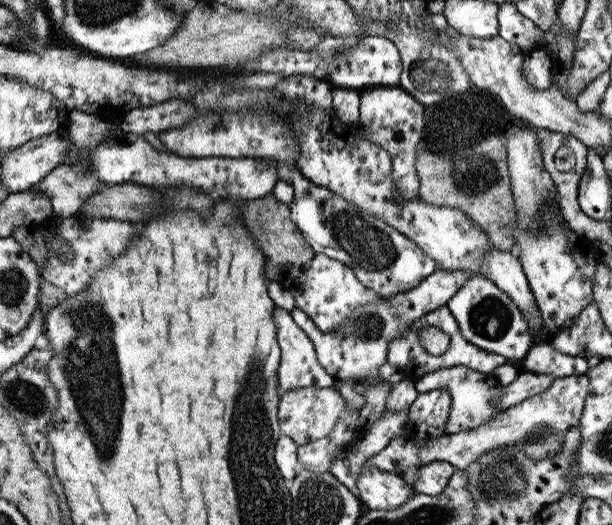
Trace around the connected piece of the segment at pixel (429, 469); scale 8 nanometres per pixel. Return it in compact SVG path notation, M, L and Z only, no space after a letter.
M435 461L427 463L417 471L417 480L412 485L414 490L419 494L436 497L443 493L455 468L448 462Z

